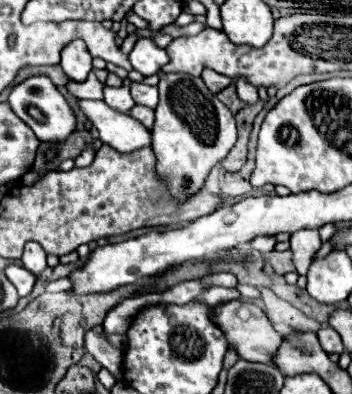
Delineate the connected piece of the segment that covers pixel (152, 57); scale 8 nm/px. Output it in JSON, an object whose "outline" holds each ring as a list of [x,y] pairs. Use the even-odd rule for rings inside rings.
{"outline":[[[142,37],[136,41],[136,45],[128,57],[130,57],[132,67],[146,77],[158,73],[160,67],[168,63],[166,51],[162,47],[158,47],[152,39],[142,39]]]}

